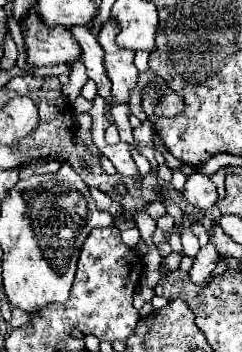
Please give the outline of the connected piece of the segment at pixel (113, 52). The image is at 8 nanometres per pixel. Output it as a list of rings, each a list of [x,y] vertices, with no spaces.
[[[107,21],[101,29],[101,33],[97,35],[103,51],[105,51],[105,69],[107,75],[113,83],[111,87],[111,103],[113,105],[121,105],[129,101],[131,91],[137,85],[139,79],[139,71],[133,65],[133,51],[121,49],[115,43],[115,35],[117,35],[117,23]]]

